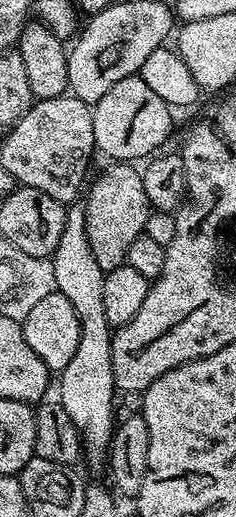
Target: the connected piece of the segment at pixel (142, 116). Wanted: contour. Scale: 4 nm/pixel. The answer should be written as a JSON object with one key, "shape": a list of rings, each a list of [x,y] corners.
{"shape":[[[139,75],[122,79],[92,106],[97,150],[113,162],[139,162],[139,157],[147,158],[161,148],[172,129],[172,114],[170,106]]]}

